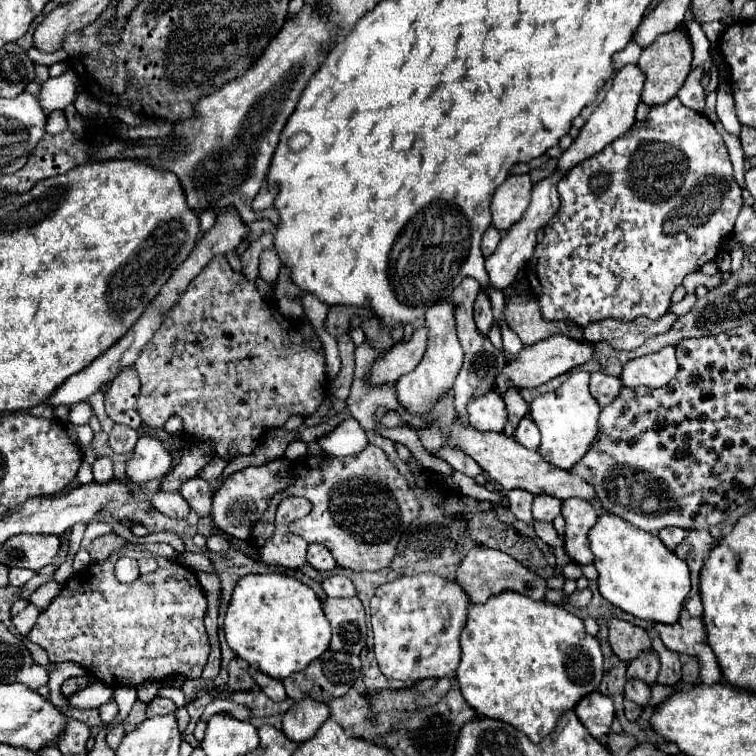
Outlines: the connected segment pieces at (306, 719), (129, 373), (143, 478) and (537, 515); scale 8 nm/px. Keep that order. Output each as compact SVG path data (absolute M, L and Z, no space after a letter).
M306 697L294 703L284 713L282 731L290 741L302 743L308 741L326 719L328 719L328 707L324 703L312 701L312 697Z
M124 367L118 377L110 381L106 391L106 413L114 423L124 423L140 429L140 413L136 413L136 397L140 395L140 381L134 367Z
M140 435L126 473L136 483L146 483L156 477L164 477L170 469L170 453L164 443L154 435Z
M536 495L532 503L532 515L536 521L554 521L556 515L560 515L562 501L552 495Z

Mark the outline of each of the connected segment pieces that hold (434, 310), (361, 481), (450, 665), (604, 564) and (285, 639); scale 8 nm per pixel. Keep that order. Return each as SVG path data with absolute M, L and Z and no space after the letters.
M442 301L442 303L428 307L426 329L428 329L428 347L426 347L426 353L424 353L420 365L416 365L416 369L412 373L406 373L398 381L400 405L404 405L408 411L412 411L416 415L426 415L430 411L432 403L452 389L454 379L456 379L456 375L462 367L462 359L464 359L462 345L456 337L456 317L454 317L452 301Z
M368 445L360 453L340 459L306 455L294 461L292 473L294 477L288 487L272 497L268 509L252 527L250 543L254 547L264 545L264 541L274 533L274 513L280 499L298 495L310 499L312 511L290 523L292 533L300 535L306 543L324 545L338 565L352 571L380 571L390 565L400 535L418 517L420 503L406 479L394 469L380 447Z
M432 573L398 577L376 589L370 601L374 651L380 671L398 681L454 675L460 663L460 631L470 599L458 583Z
M602 513L588 531L588 541L598 571L598 589L606 601L650 623L674 623L680 617L682 603L690 593L690 571L682 559L664 547L658 535Z
M244 575L232 591L224 619L224 635L236 657L258 669L254 681L272 699L284 701L282 681L294 671L304 671L330 643L330 623L316 593L302 581L286 575Z

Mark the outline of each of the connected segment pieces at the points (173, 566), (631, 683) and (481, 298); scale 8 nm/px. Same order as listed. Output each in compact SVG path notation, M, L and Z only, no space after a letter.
M132 549L114 551L106 561L92 563L86 569L74 573L62 585L62 591L52 599L48 609L38 615L36 625L28 633L28 639L44 647L52 663L74 661L80 667L84 667L90 675L94 675L98 681L108 683L112 689L124 685L136 687L144 681L164 681L166 677L172 677L176 673L182 673L188 679L198 679L210 655L210 641L204 629L204 591L196 579L194 569L164 557L154 557L158 569L154 573L140 575L132 583L120 583L114 577L114 563L118 559L140 559L144 555L148 553Z
M628 679L626 687L624 687L624 695L626 695L626 699L630 699L634 703L644 705L650 699L650 687L640 679Z
M484 291L478 293L476 297L476 303L474 303L474 319L476 319L476 327L482 331L482 333L488 333L488 329L492 327L492 305L490 305L490 299Z

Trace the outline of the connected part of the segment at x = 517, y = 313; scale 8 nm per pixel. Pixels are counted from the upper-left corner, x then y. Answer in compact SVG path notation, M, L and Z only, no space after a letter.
M534 295L508 299L504 305L504 317L508 321L508 327L524 341L524 345L534 345L556 333L582 341L582 327L572 325L572 321L544 319L540 313L540 303Z

